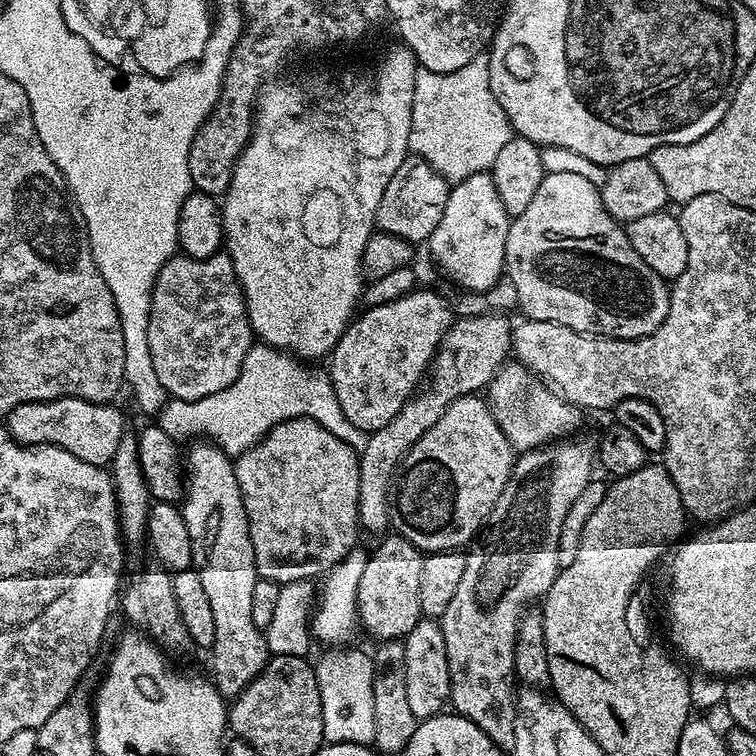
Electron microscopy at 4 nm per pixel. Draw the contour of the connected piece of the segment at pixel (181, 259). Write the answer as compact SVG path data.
M227 251L215 252L205 260L183 254L169 258L154 282L146 338L150 342L150 362L154 362L154 374L158 374L158 382L162 382L171 399L206 398L206 394L218 394L218 390L226 390L226 386L238 378L254 337L244 295Z

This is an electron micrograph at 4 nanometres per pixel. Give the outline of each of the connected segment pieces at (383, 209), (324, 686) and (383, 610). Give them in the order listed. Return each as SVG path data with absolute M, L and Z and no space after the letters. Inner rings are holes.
M409 155L402 166L394 170L390 182L386 182L382 202L378 202L376 211L376 228L413 242L427 241L428 235L442 218L442 210L446 210L449 187L449 181L444 180L442 174L435 172L425 160Z
M356 646L343 650L328 650L314 667L318 678L318 690L322 694L322 726L324 739L329 744L371 745L374 738L374 678L372 677L372 658L366 651L359 652Z
M395 534L385 535L380 542L376 549L371 549L366 566L362 570L362 579L358 582L358 624L363 631L365 628L373 636L373 641L403 641L422 618L418 589L425 553L406 538Z

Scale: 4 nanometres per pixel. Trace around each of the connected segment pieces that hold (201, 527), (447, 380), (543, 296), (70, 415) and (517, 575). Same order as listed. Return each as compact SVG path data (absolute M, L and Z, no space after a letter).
M196 442L186 452L186 487L182 497L182 511L186 518L186 530L190 530L190 550L192 551L192 568L202 581L206 598L210 601L210 611L214 614L214 642L210 649L212 655L211 679L225 698L235 698L261 670L267 666L270 653L261 628L254 626L252 613L252 596L257 582L254 546L250 542L250 528L246 518L246 506L242 502L242 490L238 490L236 465L233 457L211 442Z
M487 312L481 316L466 316L457 319L442 338L442 342L432 358L432 367L426 380L426 386L421 387L416 395L406 402L406 406L402 406L402 410L398 410L398 414L394 414L394 418L390 418L390 422L386 422L386 426L382 426L365 439L363 448L358 452L360 457L358 518L360 519L359 527L363 531L365 528L370 535L377 535L376 537L389 531L388 488L392 485L392 477L396 475L396 467L400 465L402 458L410 450L410 446L414 446L414 442L418 442L418 438L422 438L422 434L426 434L426 430L430 430L430 426L434 426L434 422L438 422L438 418L442 418L442 414L453 402L463 396L470 396L487 389L496 376L497 370L504 367L512 350L512 329L514 327L513 321L510 322L508 319L507 315L498 312Z
M545 174L542 178L542 186L538 186L534 199L530 201L530 206L526 206L526 210L522 210L522 214L511 217L508 233L506 234L504 271L510 278L510 282L514 282L514 287L518 289L518 308L519 311L524 311L523 315L527 319L541 320L542 322L558 322L562 326L570 326L570 330L578 330L588 336L608 336L612 340L646 338L650 334L654 334L654 330L658 330L658 326L662 326L662 322L670 310L670 298L668 297L670 291L669 281L663 280L658 274L654 274L654 270L650 270L650 266L646 266L646 262L642 262L638 250L634 250L634 246L630 246L630 238L620 221L615 220L604 209L599 187L590 182L589 179L582 178L579 174Z
M58 398L57 400L43 400L42 402L26 402L22 406L14 406L6 417L6 427L12 439L19 444L53 444L66 454L74 454L74 458L82 458L82 462L90 462L101 466L111 465L114 450L118 450L118 442L126 435L124 416L116 409L115 403L95 404L86 402L82 398Z
M565 438L559 442L553 442L544 445L543 448L530 448L527 452L515 457L512 473L506 482L506 486L502 490L502 494L498 494L498 502L494 502L494 510L490 510L487 520L484 522L483 528L476 533L474 543L466 552L466 570L462 574L462 583L458 586L458 591L454 593L454 599L450 602L450 606L446 606L446 614L439 617L438 623L442 630L442 638L446 638L446 658L450 666L450 704L455 715L470 718L470 722L474 722L474 726L478 726L478 730L482 730L482 734L486 734L486 738L490 738L498 745L499 748L510 750L514 746L514 722L516 721L516 698L517 693L512 692L512 680L514 684L514 646L516 645L516 635L518 634L518 626L524 613L529 611L531 600L536 602L543 601L544 595L550 590L550 586L554 582L554 578L560 573L558 566L558 534L562 534L562 522L566 518L566 513L570 511L570 505L573 504L574 498L578 498L578 494L582 494L582 489L588 485L589 480L593 479L592 464L594 468L594 452L591 447L588 448L582 441L577 438Z

